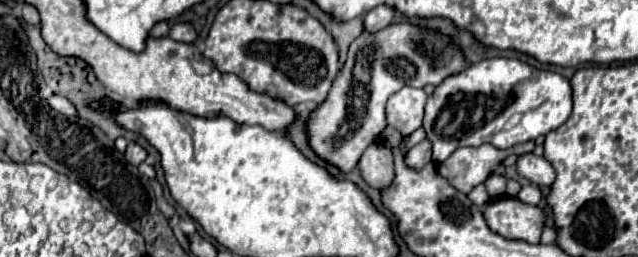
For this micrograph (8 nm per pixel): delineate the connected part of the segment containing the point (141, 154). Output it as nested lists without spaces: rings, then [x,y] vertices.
[[[128,143],[128,149],[126,149],[126,153],[124,153],[126,161],[132,163],[132,165],[140,165],[140,163],[146,159],[146,155],[148,155],[146,149],[140,147],[138,143]]]

